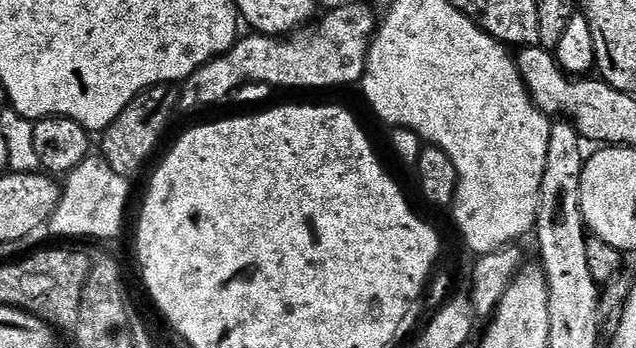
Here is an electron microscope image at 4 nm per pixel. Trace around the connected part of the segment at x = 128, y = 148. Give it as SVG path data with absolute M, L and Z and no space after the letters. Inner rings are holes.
M171 83L169 85L156 85L145 93L139 93L120 115L116 115L114 122L106 129L101 130L102 150L100 156L103 161L116 171L116 175L127 179L134 179L134 176L146 165L146 160L154 153L154 148L158 145L158 140L162 137L162 132L166 129L166 124L170 121L170 116L174 113L178 101L180 105L179 86Z

